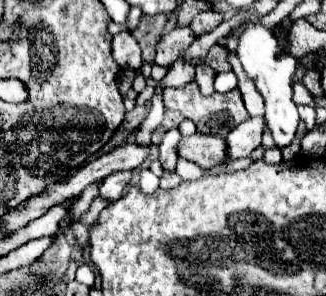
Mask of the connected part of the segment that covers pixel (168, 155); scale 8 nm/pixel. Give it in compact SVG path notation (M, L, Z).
M169 128L159 144L159 162L163 166L163 172L173 172L177 164L177 142L181 140L179 128Z

